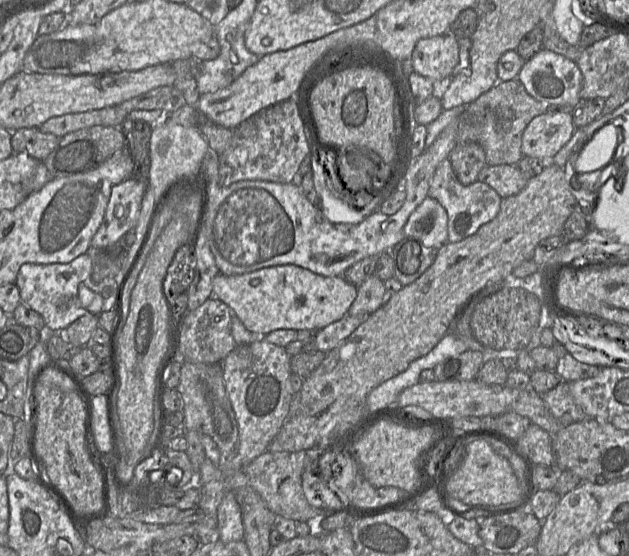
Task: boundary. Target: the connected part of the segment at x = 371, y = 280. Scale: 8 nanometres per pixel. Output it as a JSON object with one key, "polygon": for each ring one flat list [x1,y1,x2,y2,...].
{"polygon":[[372,275,357,287,357,296,348,310,348,315,370,315,385,302,384,281]]}

